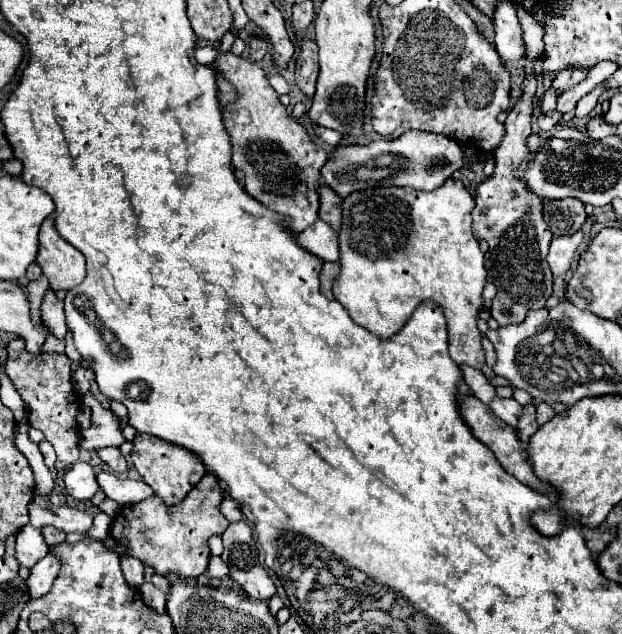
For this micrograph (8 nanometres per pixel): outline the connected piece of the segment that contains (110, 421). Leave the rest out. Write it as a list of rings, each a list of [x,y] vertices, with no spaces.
[[[90,391],[82,395],[82,401],[92,409],[92,425],[80,431],[80,447],[88,451],[102,447],[120,447],[124,443],[124,437],[118,429],[118,419],[114,413],[110,409],[104,409]]]

